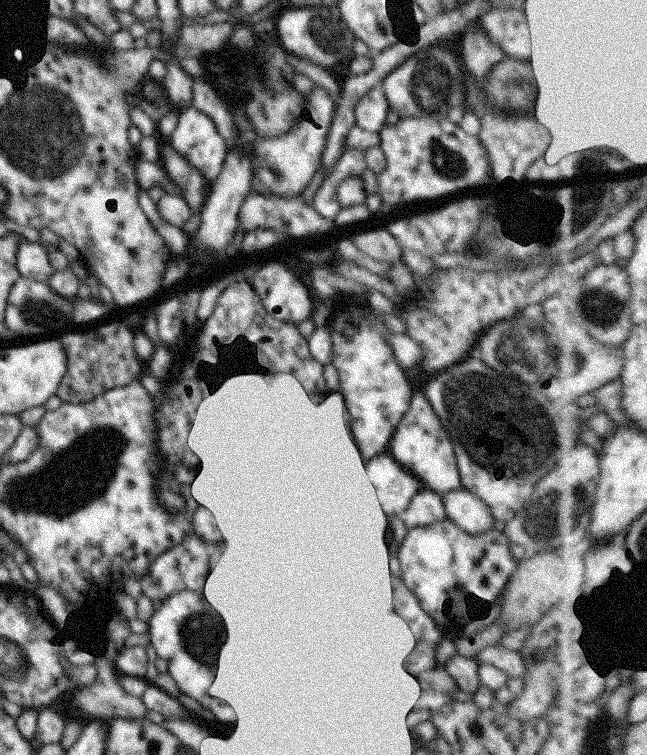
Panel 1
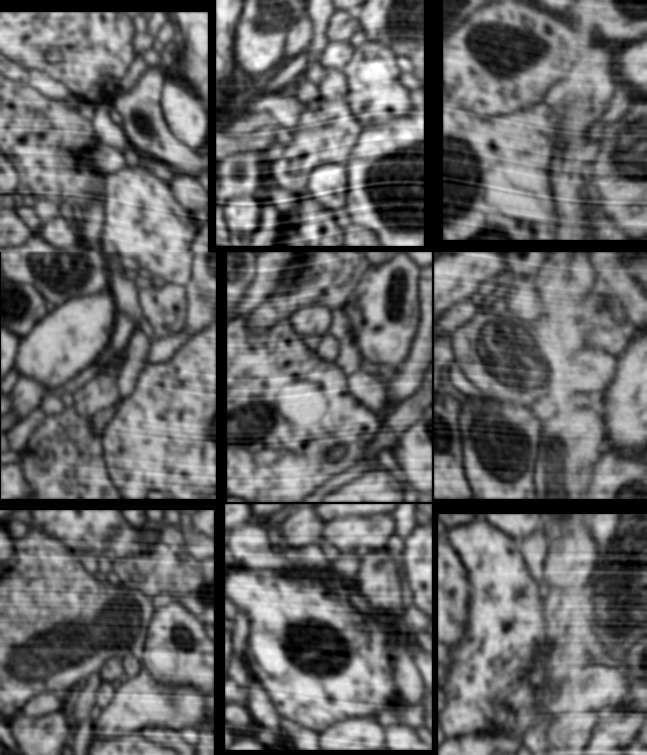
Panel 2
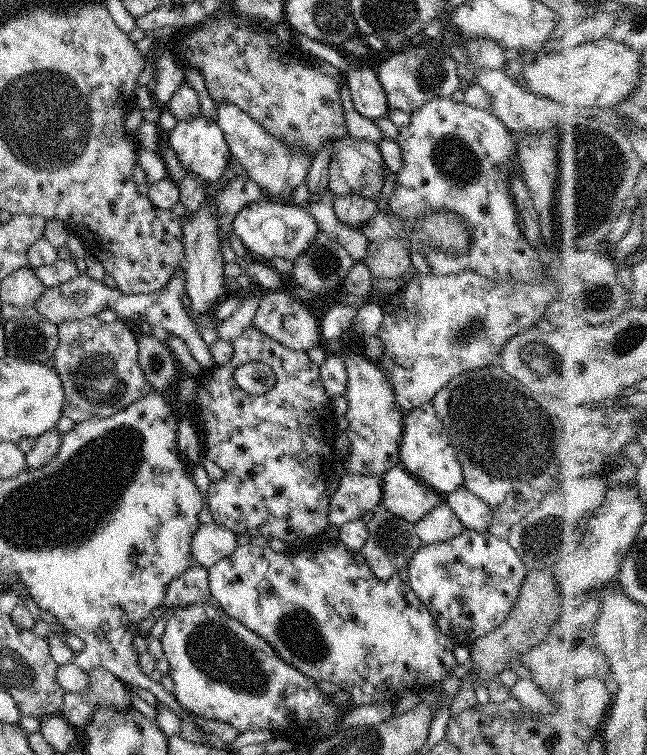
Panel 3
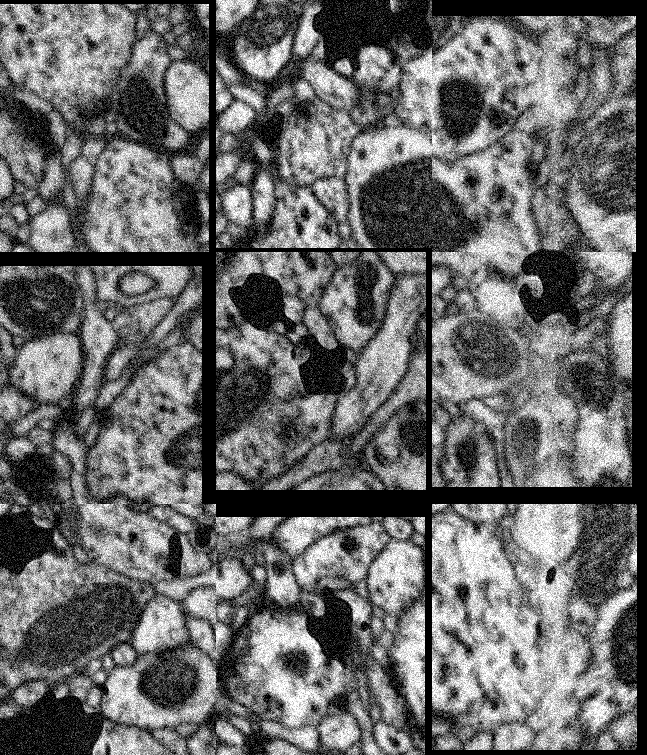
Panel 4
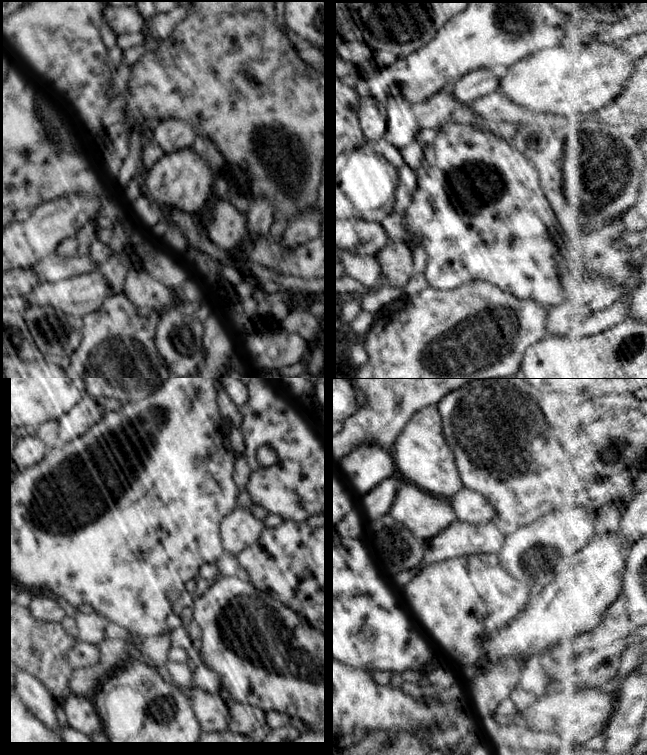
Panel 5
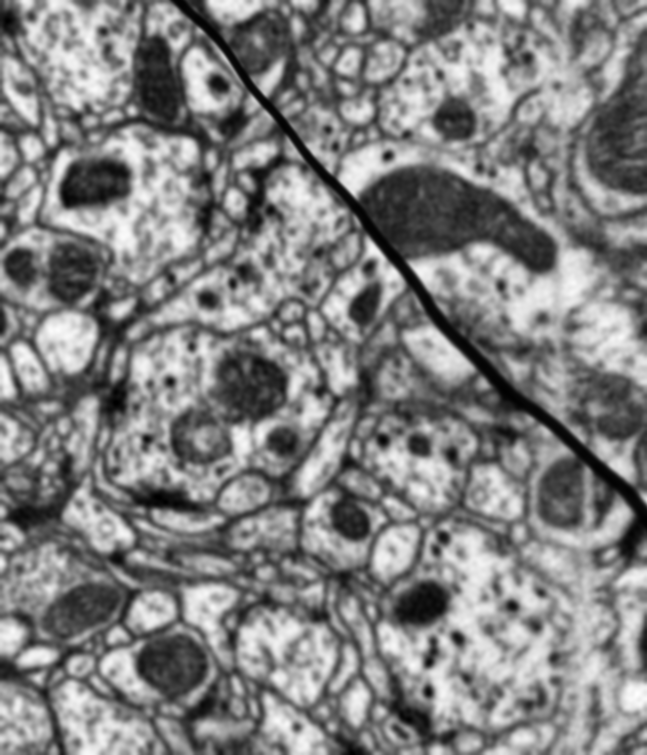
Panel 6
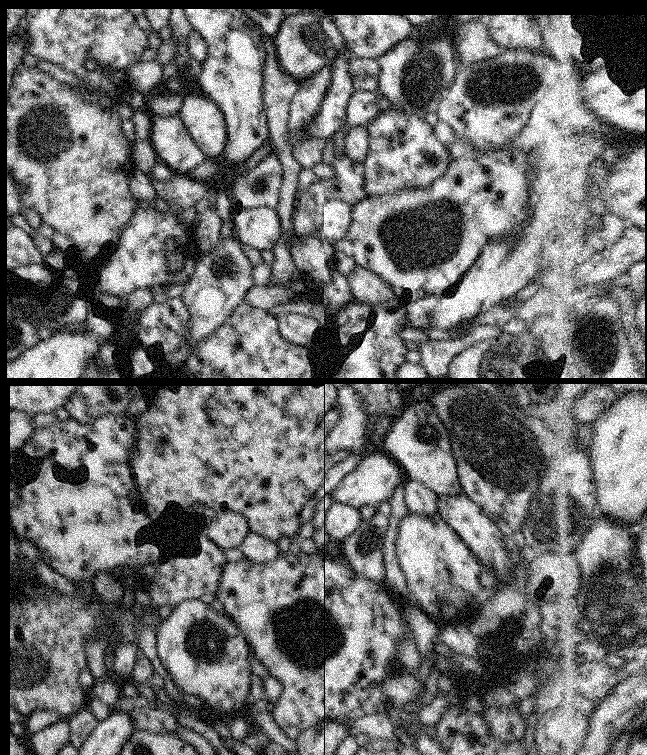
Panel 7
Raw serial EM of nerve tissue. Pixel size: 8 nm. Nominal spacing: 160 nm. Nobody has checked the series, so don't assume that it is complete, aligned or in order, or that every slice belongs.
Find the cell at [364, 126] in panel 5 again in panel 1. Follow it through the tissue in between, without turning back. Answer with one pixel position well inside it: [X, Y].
[371, 113]

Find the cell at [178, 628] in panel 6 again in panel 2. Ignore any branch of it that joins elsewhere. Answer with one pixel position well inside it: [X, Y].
[143, 700]

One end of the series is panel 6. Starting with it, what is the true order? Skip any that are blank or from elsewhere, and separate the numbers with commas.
6, 4, 2, 7, 1, 3, 5

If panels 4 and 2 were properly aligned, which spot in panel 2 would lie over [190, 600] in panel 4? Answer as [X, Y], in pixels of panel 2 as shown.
[185, 605]

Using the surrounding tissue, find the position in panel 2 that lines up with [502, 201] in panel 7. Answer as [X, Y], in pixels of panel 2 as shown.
[515, 167]

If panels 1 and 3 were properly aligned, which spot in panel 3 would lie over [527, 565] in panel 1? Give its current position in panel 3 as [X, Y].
[529, 573]

